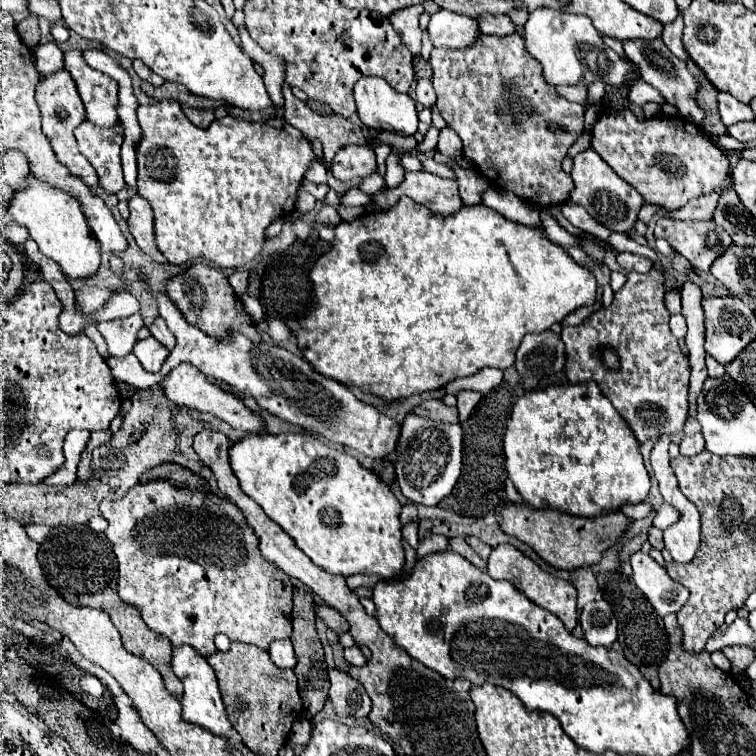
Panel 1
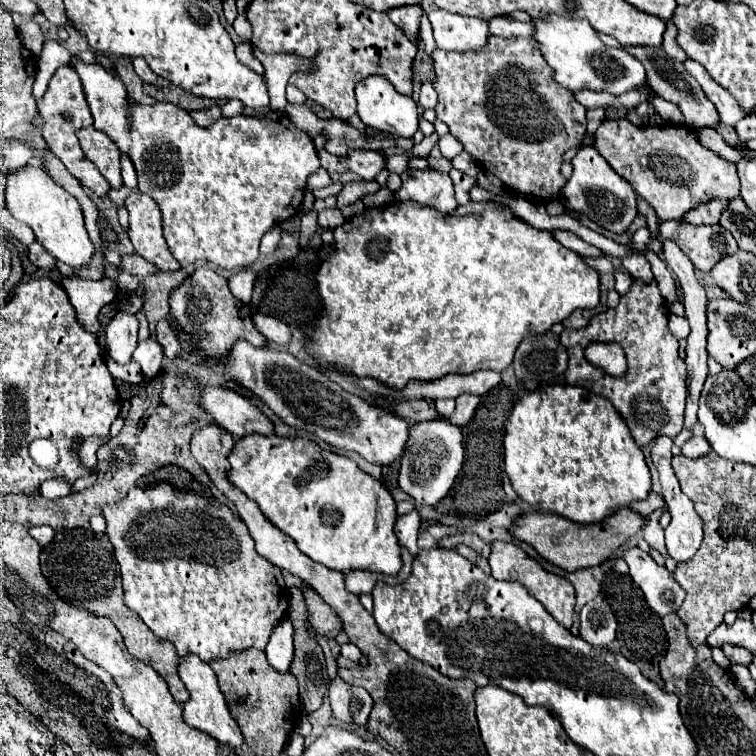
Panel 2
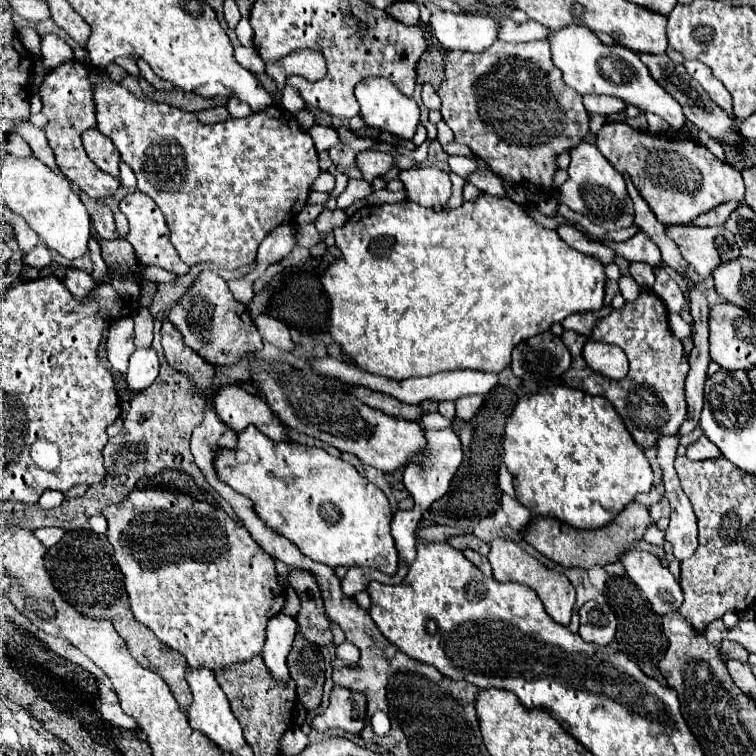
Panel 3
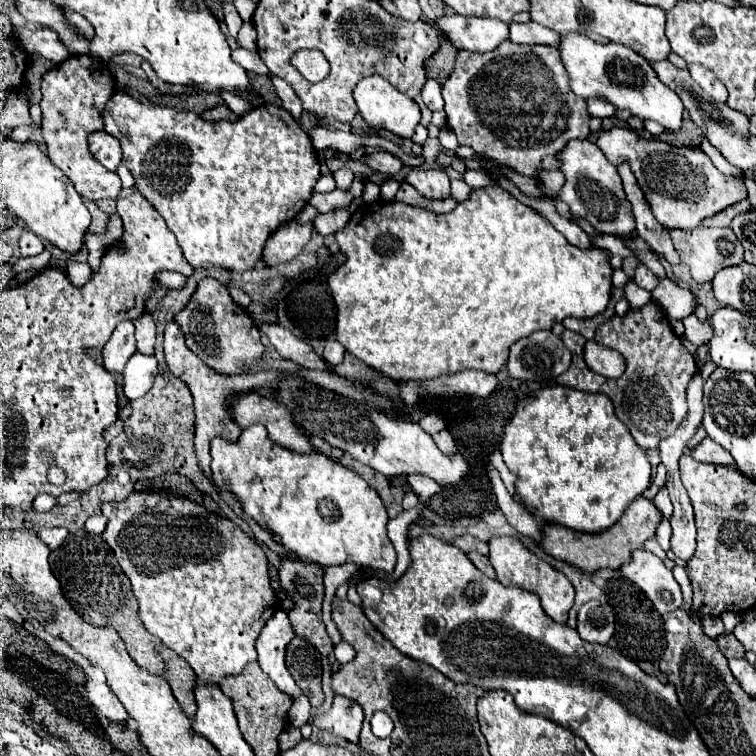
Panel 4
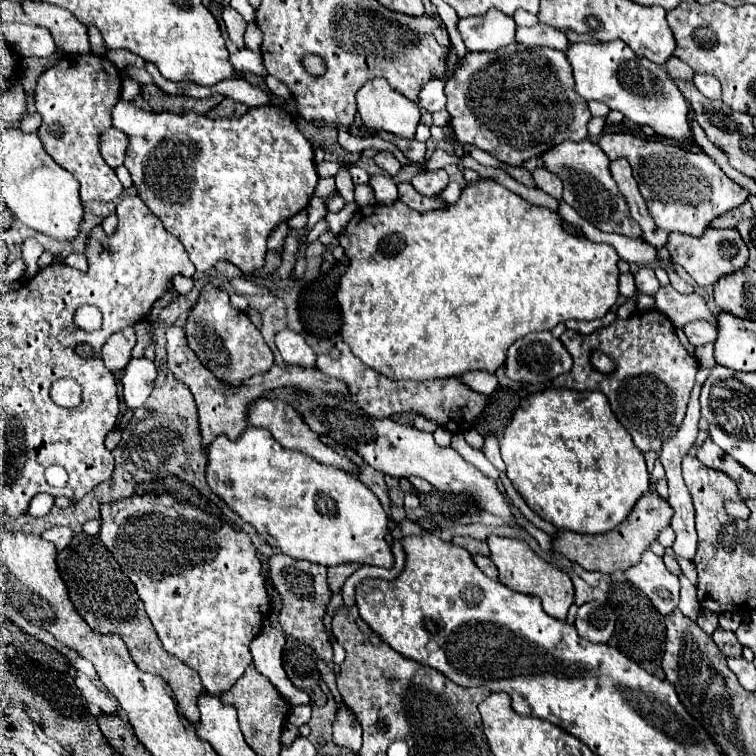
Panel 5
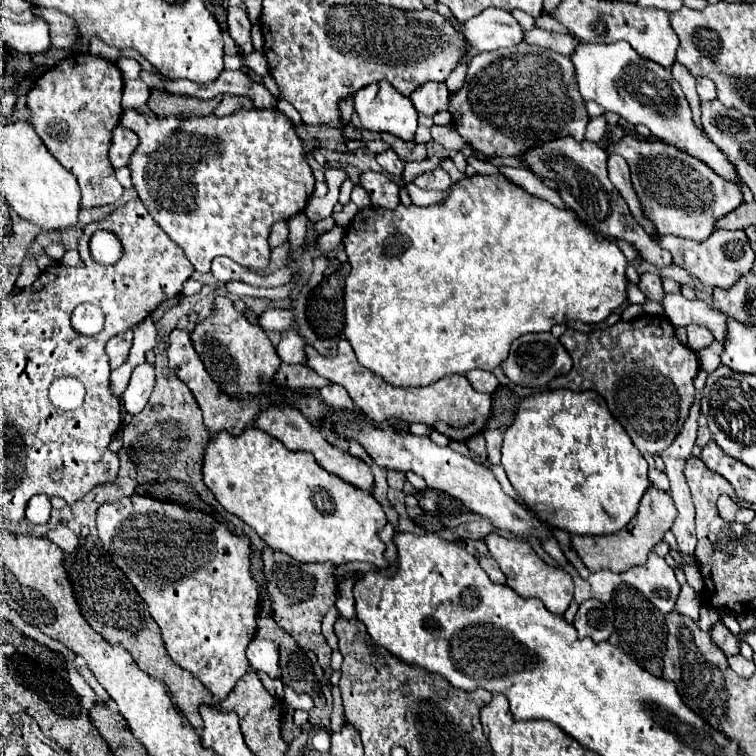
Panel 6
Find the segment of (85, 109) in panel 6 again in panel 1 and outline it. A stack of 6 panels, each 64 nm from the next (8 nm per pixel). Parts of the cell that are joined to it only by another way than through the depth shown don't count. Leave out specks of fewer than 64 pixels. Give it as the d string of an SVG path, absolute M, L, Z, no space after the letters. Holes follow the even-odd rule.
M60 70L60 72L54 72L50 76L44 76L36 86L36 102L38 102L38 108L40 108L42 132L50 140L56 158L62 164L66 164L76 176L86 180L88 186L96 188L98 186L98 176L94 172L94 168L88 164L88 160L84 160L84 156L80 154L80 150L76 146L76 140L74 140L74 134L72 134L74 128L86 120L86 116L84 116L84 104L80 100L80 94L76 92L76 86L72 84L68 72Z

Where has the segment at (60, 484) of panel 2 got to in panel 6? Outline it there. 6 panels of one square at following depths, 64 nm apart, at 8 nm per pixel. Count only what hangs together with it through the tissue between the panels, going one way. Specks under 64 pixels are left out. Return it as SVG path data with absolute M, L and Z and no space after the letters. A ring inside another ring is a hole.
M40 494L40 496L34 496L26 508L26 518L34 524L46 524L48 518L50 518L50 510L52 510L52 504L50 504L50 498Z

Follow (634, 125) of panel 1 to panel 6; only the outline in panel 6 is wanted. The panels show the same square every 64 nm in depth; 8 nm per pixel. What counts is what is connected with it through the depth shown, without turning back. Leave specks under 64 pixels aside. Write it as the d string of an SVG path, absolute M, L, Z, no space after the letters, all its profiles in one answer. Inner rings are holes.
M624 136L622 140L608 144L606 152L618 154L628 162L632 184L640 196L644 214L656 224L660 234L706 240L714 230L714 222L736 210L744 200L738 184L724 180L702 160L674 148L672 144Z

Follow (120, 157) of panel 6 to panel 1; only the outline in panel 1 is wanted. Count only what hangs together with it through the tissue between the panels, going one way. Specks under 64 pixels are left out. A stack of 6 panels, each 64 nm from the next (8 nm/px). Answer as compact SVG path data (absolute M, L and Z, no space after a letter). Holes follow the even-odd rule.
M86 120L74 130L74 136L80 152L94 166L100 188L110 194L120 192L126 186L120 164L120 146L124 142L122 124L116 124L112 128L100 128Z

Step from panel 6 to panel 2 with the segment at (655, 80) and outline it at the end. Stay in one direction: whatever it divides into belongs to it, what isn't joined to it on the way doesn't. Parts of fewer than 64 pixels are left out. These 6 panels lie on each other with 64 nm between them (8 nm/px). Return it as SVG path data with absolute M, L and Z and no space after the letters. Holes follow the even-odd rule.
M548 14L546 18L532 18L534 34L540 54L554 70L554 80L568 90L596 90L610 94L624 94L632 88L646 84L644 66L626 52L626 48L608 48L598 38L598 32L584 18L566 18L558 14ZM652 96L652 98L650 98L650 104L654 106L656 114L662 116L664 122L672 122L672 124L684 122L684 116L682 116L680 108L676 108L676 104L666 102L666 100L660 100L660 96Z

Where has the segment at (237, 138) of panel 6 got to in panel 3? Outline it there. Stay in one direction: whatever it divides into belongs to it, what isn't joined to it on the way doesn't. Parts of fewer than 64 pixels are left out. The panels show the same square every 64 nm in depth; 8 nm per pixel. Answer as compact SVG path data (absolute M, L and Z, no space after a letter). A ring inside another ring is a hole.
M92 68L88 78L96 104L96 128L114 142L122 160L134 170L138 190L148 194L162 210L170 228L170 242L184 264L210 262L226 270L252 266L266 234L292 220L304 208L320 166L310 134L296 124L290 112L270 106L246 118L230 118L204 126L192 112L138 100L122 84L112 82L106 68Z

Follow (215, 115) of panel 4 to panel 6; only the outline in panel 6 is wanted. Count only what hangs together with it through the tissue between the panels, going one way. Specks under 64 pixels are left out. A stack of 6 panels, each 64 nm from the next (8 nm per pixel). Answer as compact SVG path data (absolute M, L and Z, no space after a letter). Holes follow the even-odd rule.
M226 94L226 96L222 98L222 104L214 110L214 114L218 114L218 116L226 116L226 114L234 114L234 112L238 112L238 110L250 110L250 108L254 108L252 100L242 98L242 96Z

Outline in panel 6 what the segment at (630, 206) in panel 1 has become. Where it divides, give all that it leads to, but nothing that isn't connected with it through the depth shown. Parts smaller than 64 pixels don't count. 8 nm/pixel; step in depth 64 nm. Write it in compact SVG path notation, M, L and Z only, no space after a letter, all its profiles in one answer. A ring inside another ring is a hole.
M566 136L560 140L552 140L550 144L532 148L530 152L526 152L522 156L522 160L526 164L530 164L530 170L536 176L548 176L548 178L560 182L560 186L558 186L560 198L564 200L564 204L568 208L572 208L578 214L580 220L588 222L588 226L592 226L608 236L616 236L616 238L636 244L642 258L658 268L672 264L670 252L661 248L658 242L652 242L652 238L646 236L644 228L640 228L640 224L636 224L636 220L630 216L628 204L624 202L620 192L614 188L614 184L608 178L608 172L606 172L608 154L604 152L604 148L600 144L588 142L588 140L576 142L574 138Z

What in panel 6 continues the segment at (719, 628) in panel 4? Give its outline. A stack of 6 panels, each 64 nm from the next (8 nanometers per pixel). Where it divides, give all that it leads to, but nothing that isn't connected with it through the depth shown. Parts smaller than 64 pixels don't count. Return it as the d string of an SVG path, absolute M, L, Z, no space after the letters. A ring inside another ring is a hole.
M702 606L700 608L700 620L698 620L698 626L704 630L704 632L710 632L712 626L718 622L718 612L714 608L708 608L708 606Z

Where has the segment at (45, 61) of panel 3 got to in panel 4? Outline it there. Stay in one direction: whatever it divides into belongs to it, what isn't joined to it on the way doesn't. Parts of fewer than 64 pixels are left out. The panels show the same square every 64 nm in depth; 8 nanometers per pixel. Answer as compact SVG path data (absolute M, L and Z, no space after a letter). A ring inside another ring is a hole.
M20 28L14 32L14 38L28 54L40 54L40 56L52 60L54 64L60 64L70 58L68 48L58 38L58 34L50 28L40 28L40 30Z

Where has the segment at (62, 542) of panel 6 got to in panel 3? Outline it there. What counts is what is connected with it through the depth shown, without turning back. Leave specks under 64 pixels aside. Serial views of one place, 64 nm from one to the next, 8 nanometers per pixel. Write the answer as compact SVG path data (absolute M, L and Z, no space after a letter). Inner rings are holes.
M40 528L40 530L34 530L34 534L36 534L36 538L38 538L46 548L50 548L50 546L54 546L54 544L62 538L64 530L60 530L60 528Z

